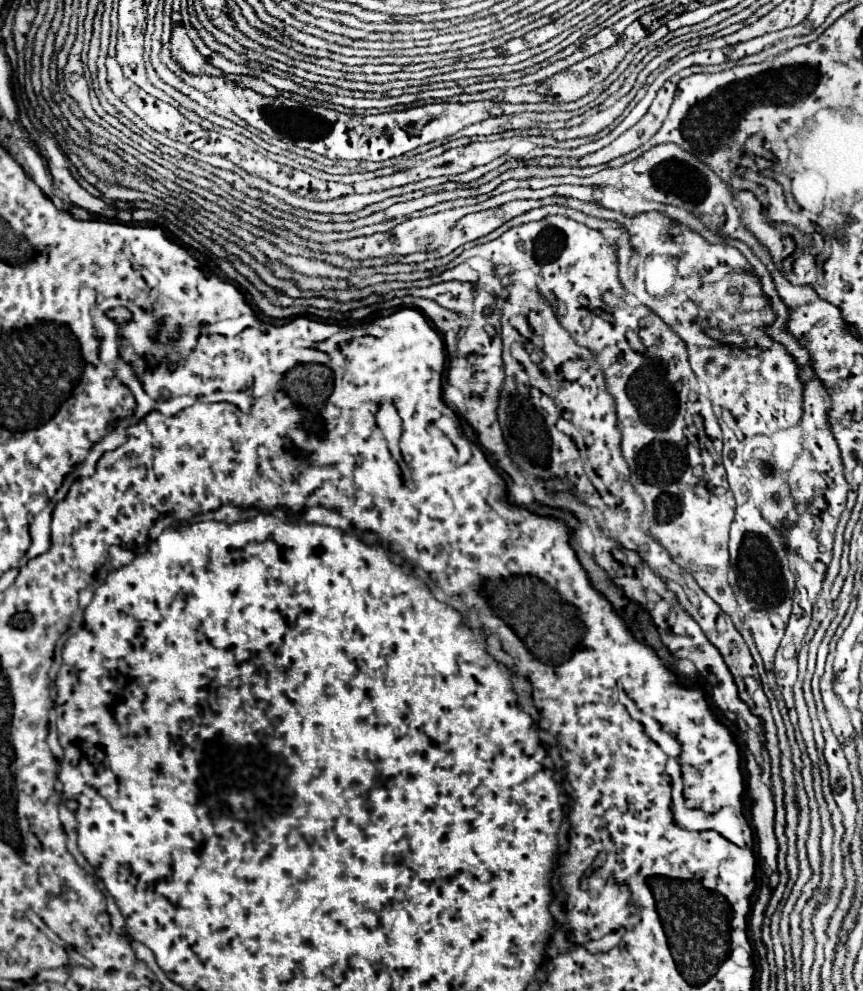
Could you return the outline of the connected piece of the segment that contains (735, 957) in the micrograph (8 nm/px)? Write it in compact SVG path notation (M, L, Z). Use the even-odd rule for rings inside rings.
M734 947L733 950L731 950L731 959L739 965L752 965L750 950L744 949L742 947Z

